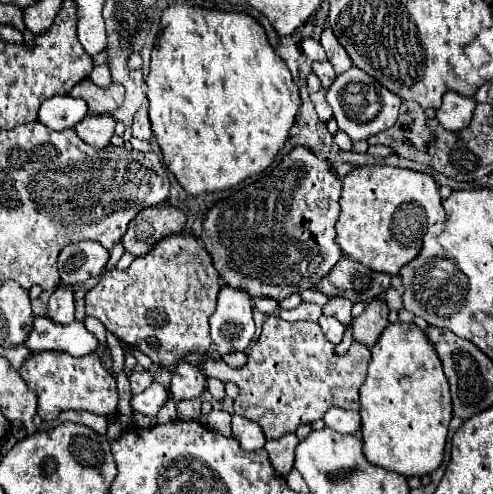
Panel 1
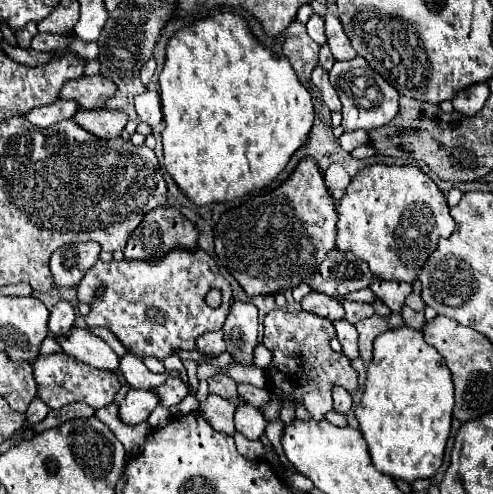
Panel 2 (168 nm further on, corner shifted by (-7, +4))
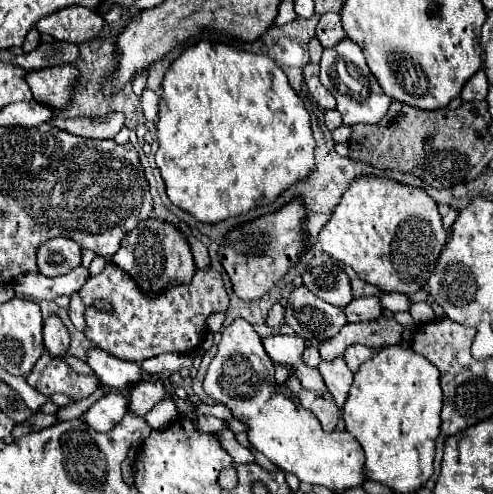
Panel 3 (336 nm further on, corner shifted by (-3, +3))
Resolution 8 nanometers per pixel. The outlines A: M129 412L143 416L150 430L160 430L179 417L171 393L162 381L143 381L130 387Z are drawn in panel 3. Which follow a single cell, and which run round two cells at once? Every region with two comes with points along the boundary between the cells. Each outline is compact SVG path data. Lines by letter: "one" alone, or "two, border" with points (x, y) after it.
A: two, border (167, 391), (163, 399), (143, 416)

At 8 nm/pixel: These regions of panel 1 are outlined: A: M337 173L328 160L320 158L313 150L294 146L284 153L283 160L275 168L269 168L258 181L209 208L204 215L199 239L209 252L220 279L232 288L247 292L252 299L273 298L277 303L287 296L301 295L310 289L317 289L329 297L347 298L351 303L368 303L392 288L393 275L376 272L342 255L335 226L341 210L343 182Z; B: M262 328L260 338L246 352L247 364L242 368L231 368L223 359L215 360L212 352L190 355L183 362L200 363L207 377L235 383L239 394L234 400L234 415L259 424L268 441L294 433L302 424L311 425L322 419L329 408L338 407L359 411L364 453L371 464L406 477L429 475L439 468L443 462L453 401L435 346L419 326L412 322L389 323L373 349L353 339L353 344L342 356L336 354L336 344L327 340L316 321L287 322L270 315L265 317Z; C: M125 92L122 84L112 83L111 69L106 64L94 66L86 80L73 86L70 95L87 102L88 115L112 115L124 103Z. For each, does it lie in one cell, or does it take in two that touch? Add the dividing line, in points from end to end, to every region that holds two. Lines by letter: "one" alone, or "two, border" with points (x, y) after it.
A: two, border (342, 255), (315, 286), (316, 288)
B: two, border (371, 349), (366, 376), (359, 389), (359, 411)
C: two, border (87, 77), (101, 86), (112, 83)

